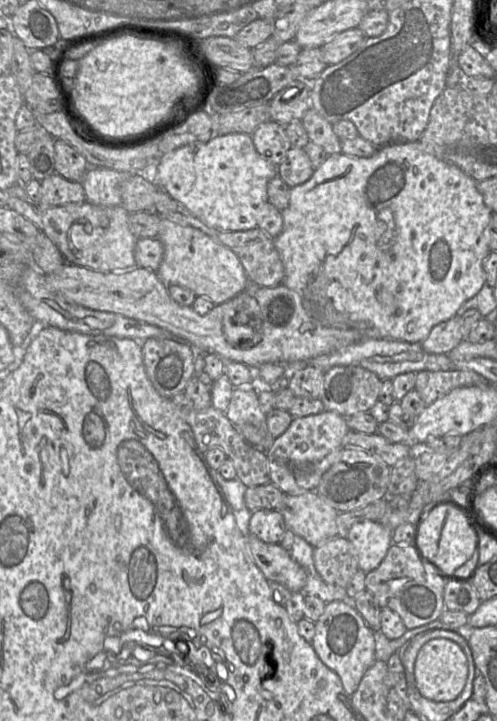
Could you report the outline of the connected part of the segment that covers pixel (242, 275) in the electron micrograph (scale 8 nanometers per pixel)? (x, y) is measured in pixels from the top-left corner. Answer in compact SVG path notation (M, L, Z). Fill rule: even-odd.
M161 218L157 238L164 245L164 254L155 273L166 286L184 287L215 305L234 298L247 287L249 279L237 255L202 231Z

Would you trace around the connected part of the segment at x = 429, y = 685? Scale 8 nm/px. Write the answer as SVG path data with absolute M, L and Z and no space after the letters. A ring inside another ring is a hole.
M446 638L432 639L419 650L415 662L415 686L426 699L435 702L453 701L464 690L467 679L467 657L454 641Z

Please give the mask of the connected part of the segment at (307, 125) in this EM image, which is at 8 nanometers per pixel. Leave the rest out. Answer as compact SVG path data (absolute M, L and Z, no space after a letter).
M310 108L301 119L309 140L321 146L328 155L341 153L341 140L334 133L332 124Z

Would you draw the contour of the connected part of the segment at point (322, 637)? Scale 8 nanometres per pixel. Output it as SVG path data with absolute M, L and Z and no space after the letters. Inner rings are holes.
M335 600L327 602L322 615L315 622L311 643L320 660L341 679L345 692L352 695L365 672L376 661L374 631L367 625L355 607Z

